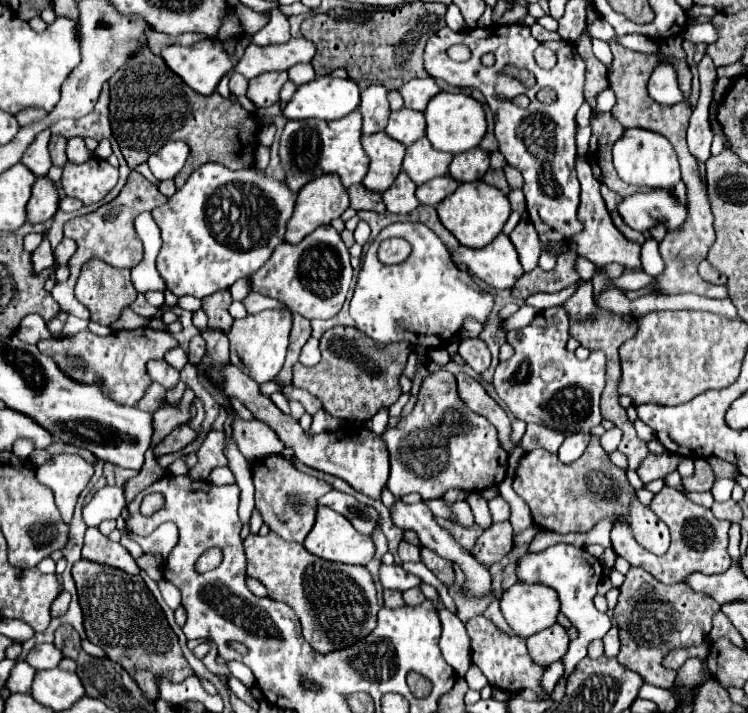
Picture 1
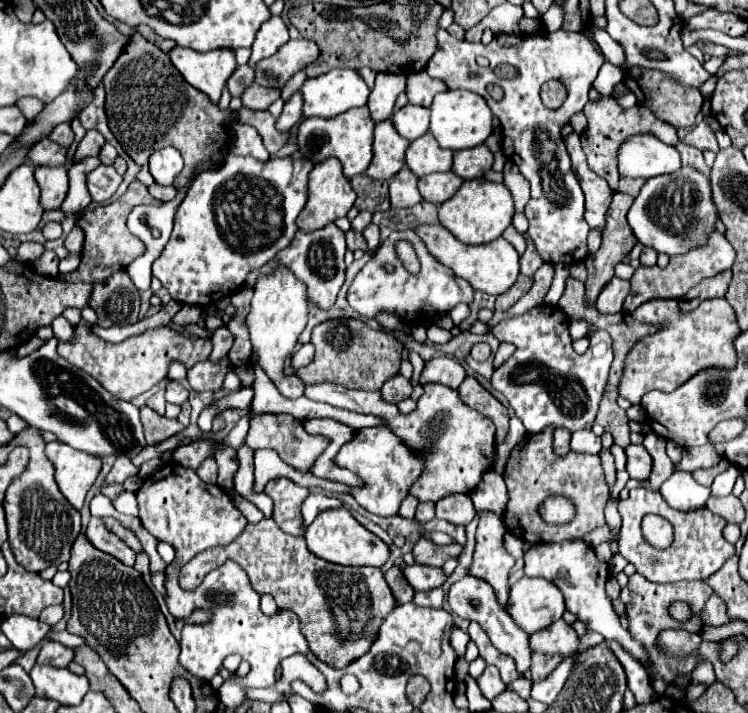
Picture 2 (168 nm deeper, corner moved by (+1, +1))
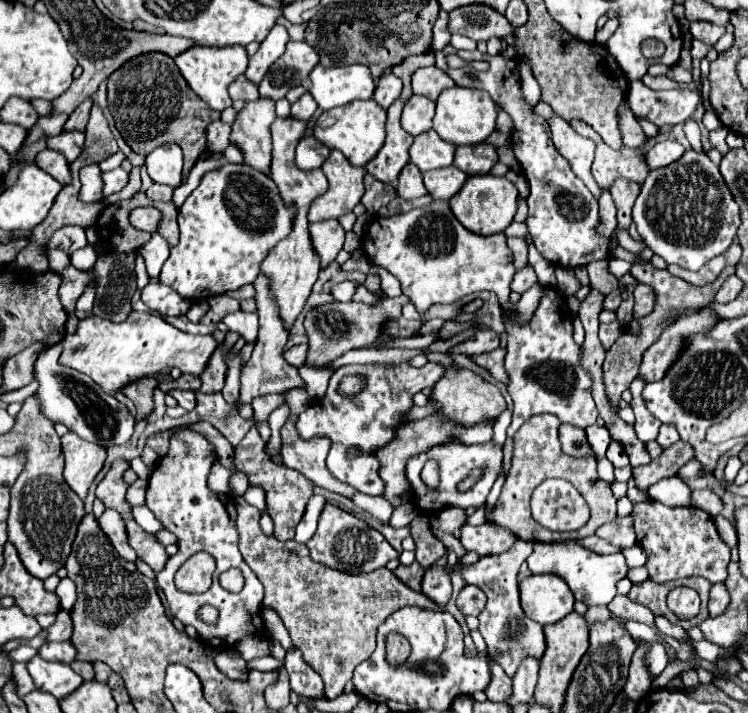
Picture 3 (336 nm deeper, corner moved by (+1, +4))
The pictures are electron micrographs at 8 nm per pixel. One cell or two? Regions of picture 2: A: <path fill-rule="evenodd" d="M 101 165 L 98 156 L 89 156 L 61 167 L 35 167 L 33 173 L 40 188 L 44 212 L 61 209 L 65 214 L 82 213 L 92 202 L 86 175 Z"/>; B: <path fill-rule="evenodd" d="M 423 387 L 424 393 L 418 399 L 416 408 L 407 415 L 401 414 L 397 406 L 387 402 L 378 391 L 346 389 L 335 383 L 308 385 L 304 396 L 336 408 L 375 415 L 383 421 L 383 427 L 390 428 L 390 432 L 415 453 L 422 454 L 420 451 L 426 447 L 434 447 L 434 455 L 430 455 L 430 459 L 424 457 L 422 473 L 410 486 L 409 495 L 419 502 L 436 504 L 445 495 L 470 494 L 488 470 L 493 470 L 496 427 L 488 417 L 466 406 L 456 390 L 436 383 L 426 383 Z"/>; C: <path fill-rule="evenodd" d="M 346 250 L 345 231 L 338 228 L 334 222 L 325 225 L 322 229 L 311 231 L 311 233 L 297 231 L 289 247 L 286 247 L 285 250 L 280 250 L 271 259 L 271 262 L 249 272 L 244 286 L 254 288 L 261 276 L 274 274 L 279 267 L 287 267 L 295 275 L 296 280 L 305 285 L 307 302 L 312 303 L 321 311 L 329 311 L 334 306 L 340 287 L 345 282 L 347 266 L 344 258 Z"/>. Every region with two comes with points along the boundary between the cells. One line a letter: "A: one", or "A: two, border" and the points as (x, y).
A: two, border (69, 164), (66, 172), (68, 178), (67, 191), (59, 206), (60, 208)
B: one
C: one

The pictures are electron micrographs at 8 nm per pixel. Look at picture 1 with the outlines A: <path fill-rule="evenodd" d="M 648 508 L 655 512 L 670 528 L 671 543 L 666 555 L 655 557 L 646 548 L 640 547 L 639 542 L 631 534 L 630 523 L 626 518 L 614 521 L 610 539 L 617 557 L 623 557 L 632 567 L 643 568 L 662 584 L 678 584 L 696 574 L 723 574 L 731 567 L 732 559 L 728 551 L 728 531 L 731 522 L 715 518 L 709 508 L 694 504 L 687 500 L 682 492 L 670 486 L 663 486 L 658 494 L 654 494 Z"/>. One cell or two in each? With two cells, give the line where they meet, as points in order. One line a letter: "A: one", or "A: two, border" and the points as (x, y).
A: one

